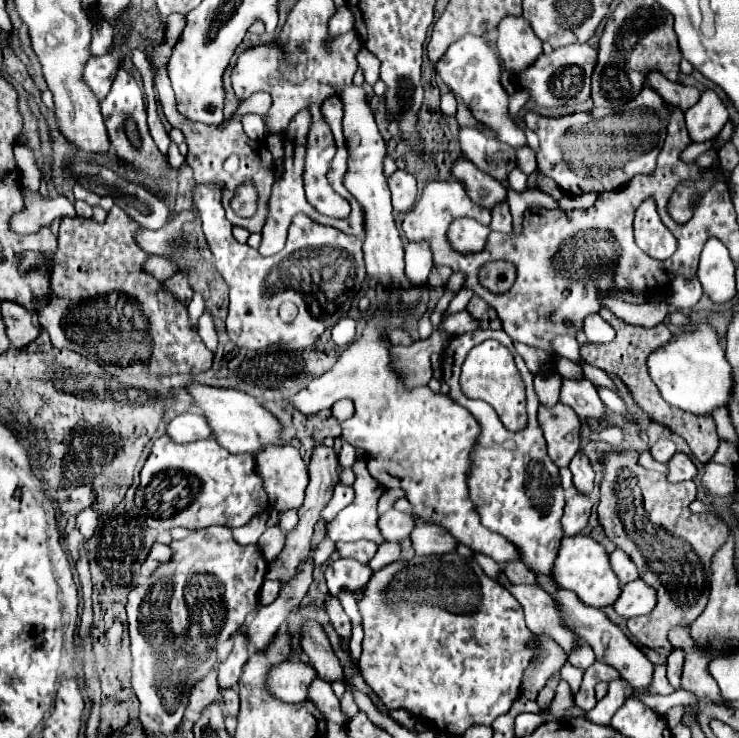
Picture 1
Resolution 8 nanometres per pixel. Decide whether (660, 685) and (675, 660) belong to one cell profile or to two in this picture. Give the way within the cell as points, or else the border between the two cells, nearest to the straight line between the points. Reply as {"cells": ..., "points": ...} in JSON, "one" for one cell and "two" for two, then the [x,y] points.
{"cells":"two","points":[[666,665],[668,684],[670,684],[670,686],[672,686],[672,688],[675,688],[676,690]]}

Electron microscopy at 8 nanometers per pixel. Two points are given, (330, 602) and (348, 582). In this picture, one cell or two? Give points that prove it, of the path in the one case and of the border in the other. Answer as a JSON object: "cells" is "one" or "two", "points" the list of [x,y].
{"cells":"two","points":[[330,594],[340,599],[341,605],[343,606],[345,613],[347,613],[347,615],[351,618],[354,631],[352,632],[352,639],[349,643]]}

